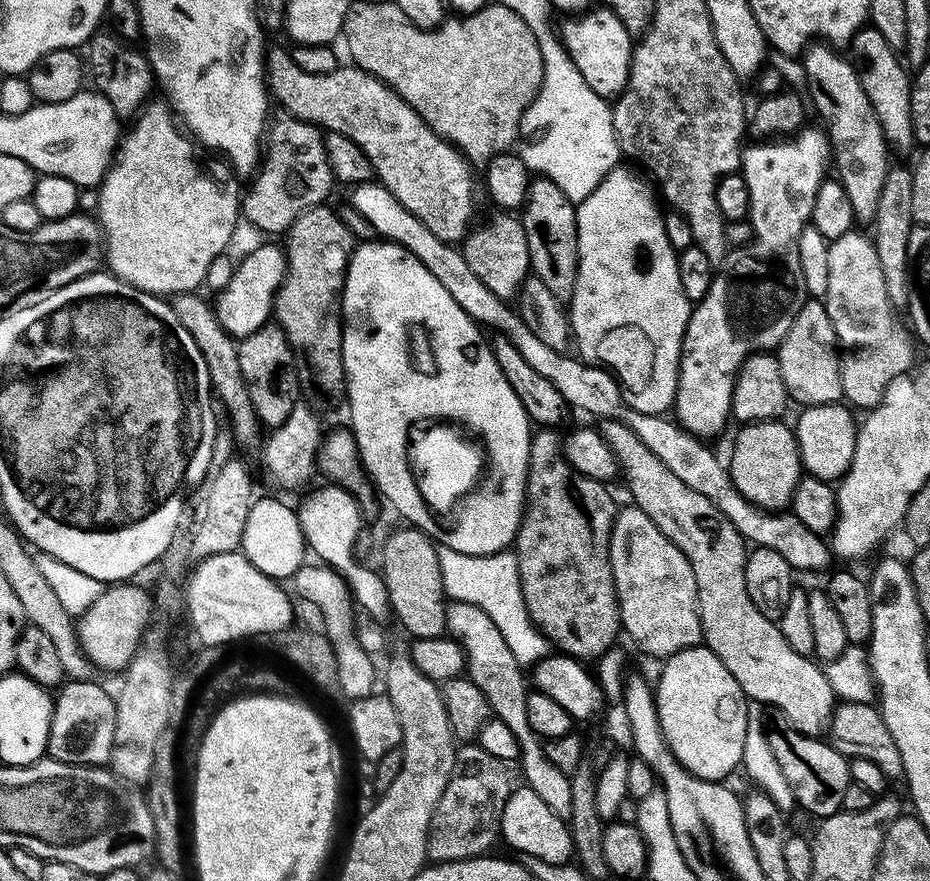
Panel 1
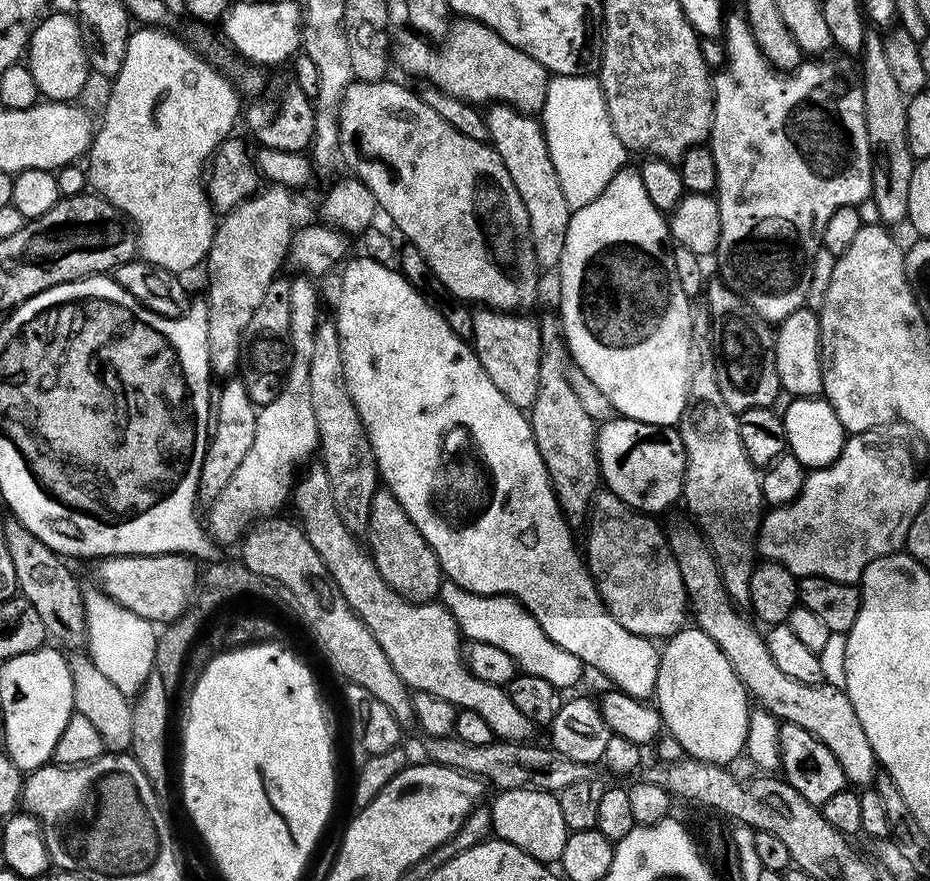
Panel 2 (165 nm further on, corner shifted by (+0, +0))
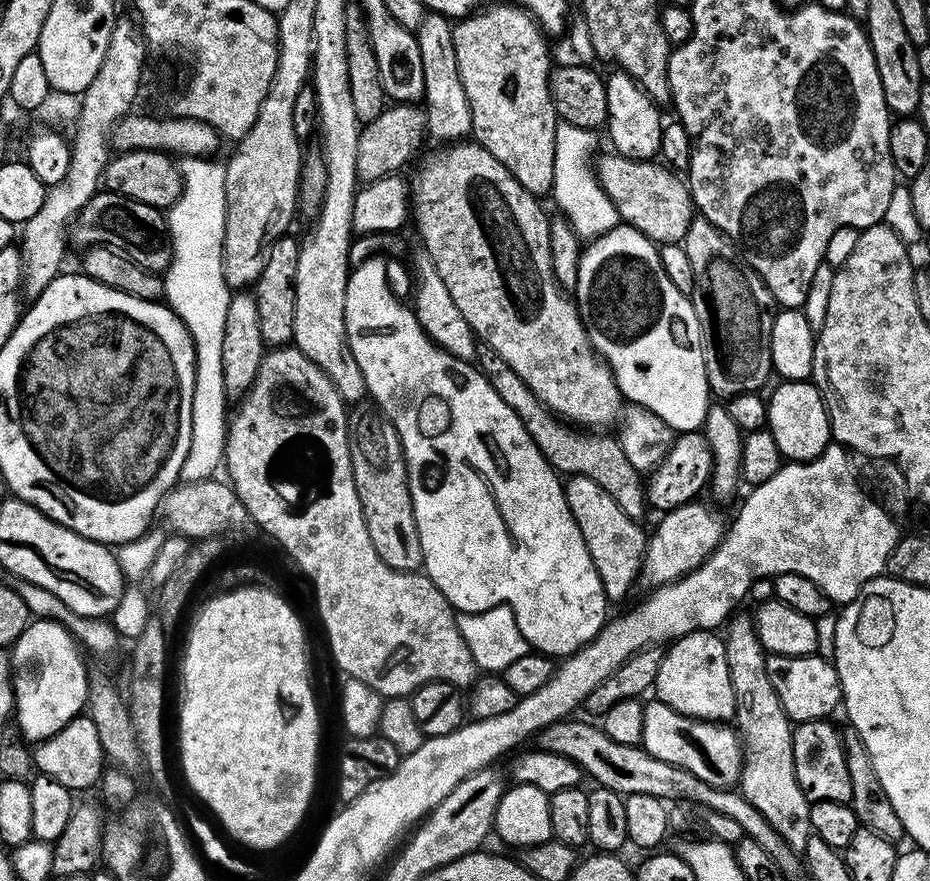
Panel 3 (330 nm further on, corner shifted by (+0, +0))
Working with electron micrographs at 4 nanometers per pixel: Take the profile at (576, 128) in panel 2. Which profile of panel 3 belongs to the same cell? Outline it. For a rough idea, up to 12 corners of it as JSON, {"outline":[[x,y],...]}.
{"outline":[[556,129],[550,193],[580,237],[621,223],[593,168],[595,131]]}

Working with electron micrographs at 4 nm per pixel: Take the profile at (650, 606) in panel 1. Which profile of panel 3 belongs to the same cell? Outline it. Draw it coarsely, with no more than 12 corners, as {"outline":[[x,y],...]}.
{"outline":[[568,476],[570,514],[609,601],[637,583],[648,536],[594,482]]}

